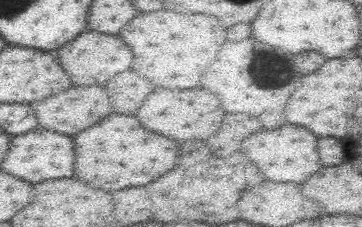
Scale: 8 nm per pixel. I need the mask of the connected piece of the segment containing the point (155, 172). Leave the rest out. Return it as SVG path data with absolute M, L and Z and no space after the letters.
M111 115L105 117L103 121L95 123L93 127L81 131L75 137L75 177L87 181L93 187L105 189L105 191L119 191L119 189L127 189L127 187L143 187L155 179L159 179L163 173L173 171L177 165L177 157L179 157L179 145L177 141L169 141L163 135L155 135L153 131L145 129L139 125L139 121L133 115Z

